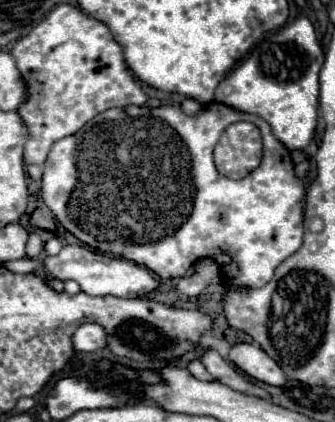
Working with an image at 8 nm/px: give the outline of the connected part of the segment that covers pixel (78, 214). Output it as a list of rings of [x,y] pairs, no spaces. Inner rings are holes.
[[[209,102],[205,106],[205,110],[201,110],[201,114],[195,114],[195,116],[187,116],[183,114],[181,106],[179,104],[169,104],[169,106],[159,106],[155,108],[155,118],[153,118],[153,110],[147,108],[147,106],[125,106],[125,108],[111,108],[111,110],[105,110],[101,112],[99,116],[95,116],[91,122],[87,122],[77,134],[73,136],[67,136],[67,138],[61,138],[57,140],[53,146],[51,146],[51,152],[43,164],[43,178],[41,178],[41,198],[43,202],[47,204],[47,208],[55,214],[57,222],[69,230],[77,240],[81,240],[83,244],[95,248],[95,250],[101,250],[101,252],[109,252],[109,254],[115,254],[115,256],[123,256],[125,260],[131,260],[139,266],[145,266],[147,270],[151,270],[153,274],[157,274],[159,278],[177,278],[177,276],[183,276],[197,260],[203,260],[203,258],[213,258],[219,268],[221,268],[221,276],[223,276],[223,286],[229,288],[229,290],[253,290],[253,288],[261,288],[265,286],[271,278],[273,278],[273,272],[275,268],[285,260],[289,258],[293,252],[299,250],[301,242],[303,242],[303,204],[305,204],[305,184],[301,178],[295,176],[295,170],[293,170],[293,160],[291,160],[291,152],[271,134],[271,126],[255,116],[255,114],[247,114],[247,112],[239,112],[239,110],[233,110],[221,102]],[[239,120],[245,120],[245,122],[253,122],[259,130],[261,130],[261,136],[263,136],[263,162],[257,170],[253,170],[247,178],[243,180],[231,180],[231,178],[225,178],[217,172],[215,164],[213,164],[213,148],[221,136],[221,132],[233,124],[233,122],[239,122]]]

